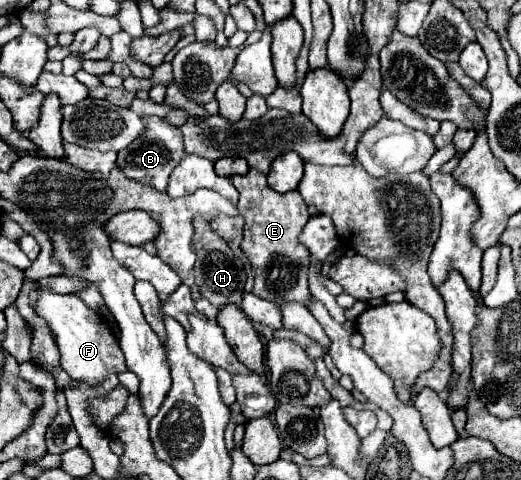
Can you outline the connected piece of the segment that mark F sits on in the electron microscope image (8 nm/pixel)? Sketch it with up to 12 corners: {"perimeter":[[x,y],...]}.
{"perimeter":[[37,288],[61,368],[97,384],[125,372],[113,328],[83,300]]}

